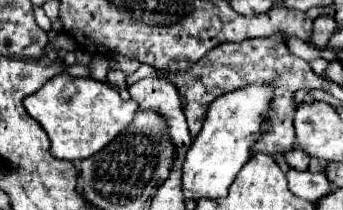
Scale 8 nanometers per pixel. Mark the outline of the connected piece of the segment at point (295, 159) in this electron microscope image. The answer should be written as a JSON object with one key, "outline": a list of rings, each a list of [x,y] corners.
{"outline":[[[297,147],[291,149],[289,153],[285,153],[285,161],[289,163],[289,167],[293,167],[297,171],[307,171],[307,167],[309,167],[309,155],[299,151]]]}

